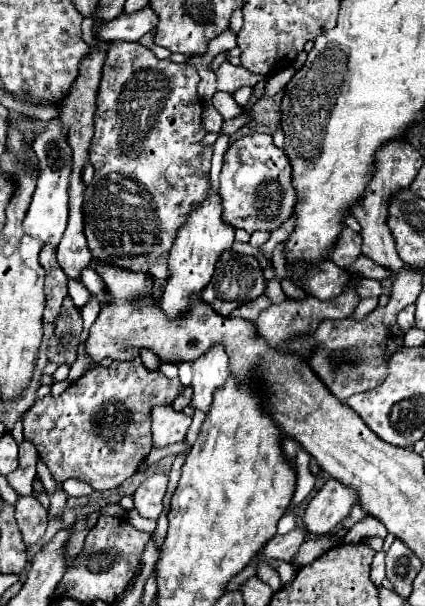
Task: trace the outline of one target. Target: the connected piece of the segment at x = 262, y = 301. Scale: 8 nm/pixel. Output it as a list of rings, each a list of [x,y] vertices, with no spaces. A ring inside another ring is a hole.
[[[260,295],[258,299],[254,299],[252,303],[244,303],[240,309],[236,309],[232,315],[234,317],[242,317],[242,319],[248,319],[248,321],[254,321],[258,319],[258,315],[270,305],[270,299],[266,295]]]

